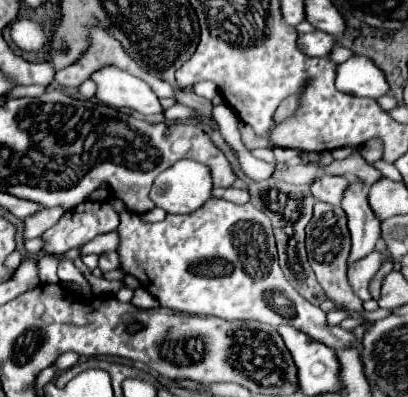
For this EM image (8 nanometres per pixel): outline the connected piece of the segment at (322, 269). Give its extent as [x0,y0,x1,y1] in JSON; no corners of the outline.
[307,202,363,310]

